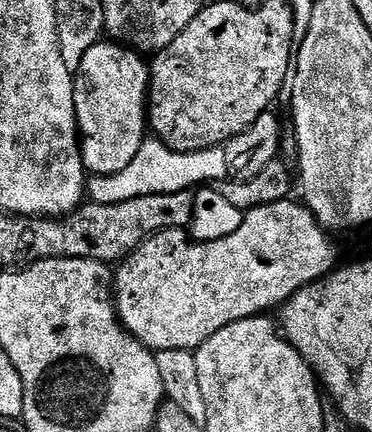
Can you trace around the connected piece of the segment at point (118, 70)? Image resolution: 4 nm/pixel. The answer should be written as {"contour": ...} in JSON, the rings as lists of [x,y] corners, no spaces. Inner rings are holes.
{"contour":[[[101,41],[86,51],[81,65],[74,72],[74,105],[76,106],[76,126],[80,137],[80,153],[84,157],[84,166],[92,175],[113,175],[138,153],[146,138],[146,104],[148,102],[148,81],[150,67],[143,63],[141,56],[131,47],[115,41]]]}

